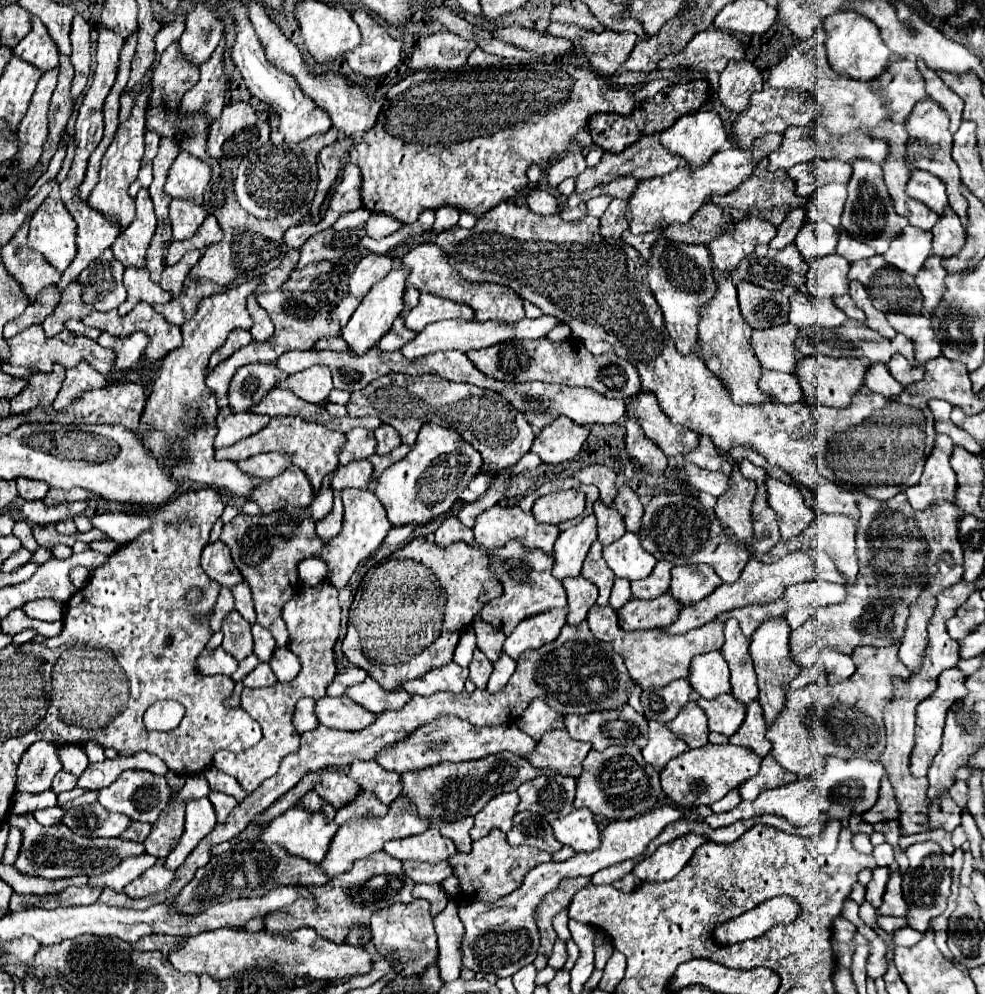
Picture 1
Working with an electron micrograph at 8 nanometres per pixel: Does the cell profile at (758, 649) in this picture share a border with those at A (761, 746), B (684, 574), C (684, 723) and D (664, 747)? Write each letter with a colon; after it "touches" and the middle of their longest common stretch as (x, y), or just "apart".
A: touches (762, 711)
B: apart
C: apart
D: apart

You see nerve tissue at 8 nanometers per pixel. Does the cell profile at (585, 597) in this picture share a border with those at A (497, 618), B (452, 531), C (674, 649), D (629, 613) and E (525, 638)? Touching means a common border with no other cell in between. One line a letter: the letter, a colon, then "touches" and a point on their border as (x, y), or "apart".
A: touches (565, 593)
B: apart
C: touches (588, 612)
D: apart
E: touches (565, 616)

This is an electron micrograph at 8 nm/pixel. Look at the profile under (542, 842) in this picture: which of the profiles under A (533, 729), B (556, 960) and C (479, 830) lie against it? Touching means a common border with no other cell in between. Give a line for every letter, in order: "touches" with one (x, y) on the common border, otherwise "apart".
A: apart
B: apart
C: touches (512, 822)

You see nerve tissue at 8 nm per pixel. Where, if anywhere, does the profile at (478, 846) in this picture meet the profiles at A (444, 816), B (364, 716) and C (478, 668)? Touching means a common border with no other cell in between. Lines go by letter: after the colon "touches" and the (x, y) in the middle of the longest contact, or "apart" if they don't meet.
A: apart
B: apart
C: apart

